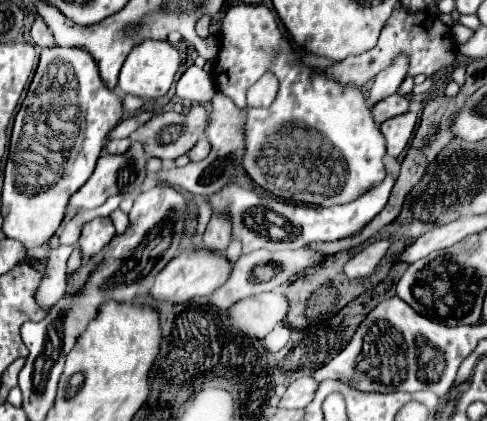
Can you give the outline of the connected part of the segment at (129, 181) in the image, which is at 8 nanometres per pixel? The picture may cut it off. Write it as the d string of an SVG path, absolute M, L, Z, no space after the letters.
M132 144L128 148L128 152L124 152L120 156L112 156L112 154L100 156L94 174L70 198L70 208L74 208L74 210L90 210L90 208L102 206L110 196L116 196L116 194L132 194L146 180L146 162L148 162L148 154L144 152L144 148L140 148L140 144Z

